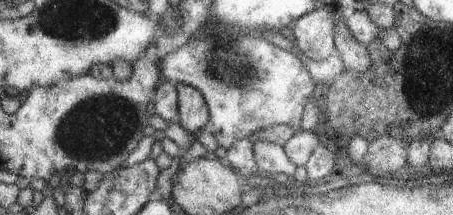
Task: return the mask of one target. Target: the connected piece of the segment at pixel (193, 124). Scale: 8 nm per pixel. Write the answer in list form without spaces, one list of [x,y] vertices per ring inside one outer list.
[[[178,84],[180,92],[180,110],[178,110],[178,122],[182,124],[182,132],[188,132],[190,136],[198,136],[206,124],[210,122],[210,108],[206,104],[206,96],[194,86]]]

